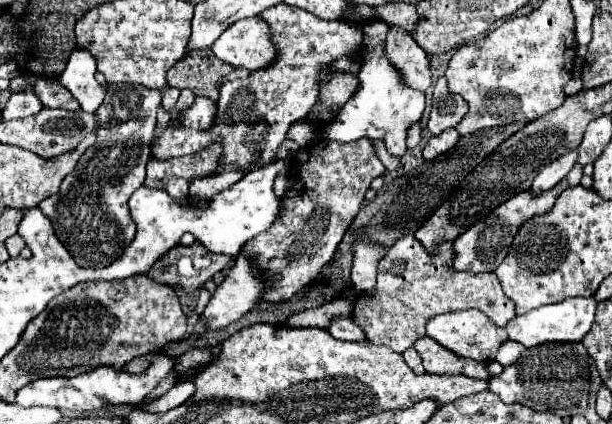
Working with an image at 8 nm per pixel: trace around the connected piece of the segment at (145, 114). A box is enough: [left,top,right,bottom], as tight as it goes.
[39,85,161,269]

